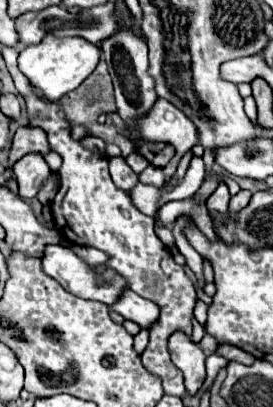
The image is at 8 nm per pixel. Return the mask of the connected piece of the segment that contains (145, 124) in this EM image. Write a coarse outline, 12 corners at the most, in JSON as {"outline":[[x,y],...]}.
{"outline":[[159,98],[139,122],[149,142],[169,142],[177,154],[165,166],[175,178],[179,160],[199,144],[195,124]]}

